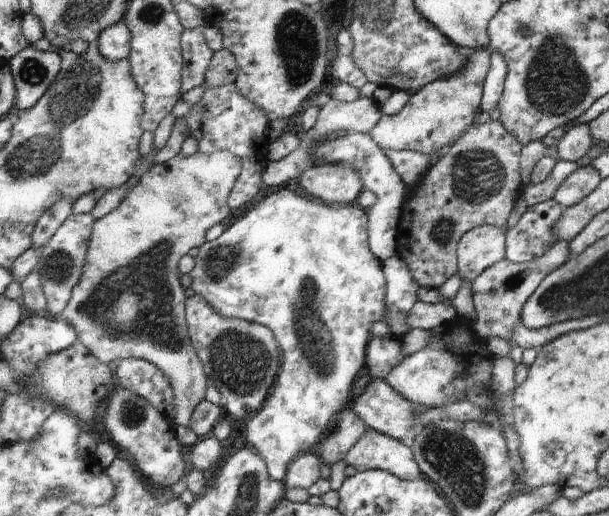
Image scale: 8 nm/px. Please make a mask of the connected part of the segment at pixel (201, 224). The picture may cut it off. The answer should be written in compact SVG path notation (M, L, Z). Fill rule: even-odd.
M201 151L193 153L191 157L183 157L181 153L175 155L173 159L165 161L160 165L153 165L151 169L145 171L139 179L139 183L128 192L128 195L123 199L117 209L111 211L99 220L95 220L93 225L93 233L89 239L89 249L85 255L85 267L81 273L79 283L75 285L75 289L71 293L71 299L65 307L65 311L58 316L60 319L65 319L71 323L71 327L75 329L78 341L81 341L92 355L99 359L102 363L114 366L116 363L125 361L125 359L139 359L145 360L155 367L159 367L165 373L165 377L169 379L171 387L173 387L173 395L175 395L175 421L176 426L189 427L189 421L193 417L195 407L205 400L205 393L207 390L207 375L203 370L202 364L199 362L191 343L189 343L189 335L187 331L186 314L185 314L185 293L181 285L181 271L179 271L179 261L185 257L193 248L200 248L209 237L209 230L215 229L218 224L225 224L227 219L232 215L233 211L229 208L227 199L241 174L241 159L231 155L229 151L216 151L211 155L205 155Z

